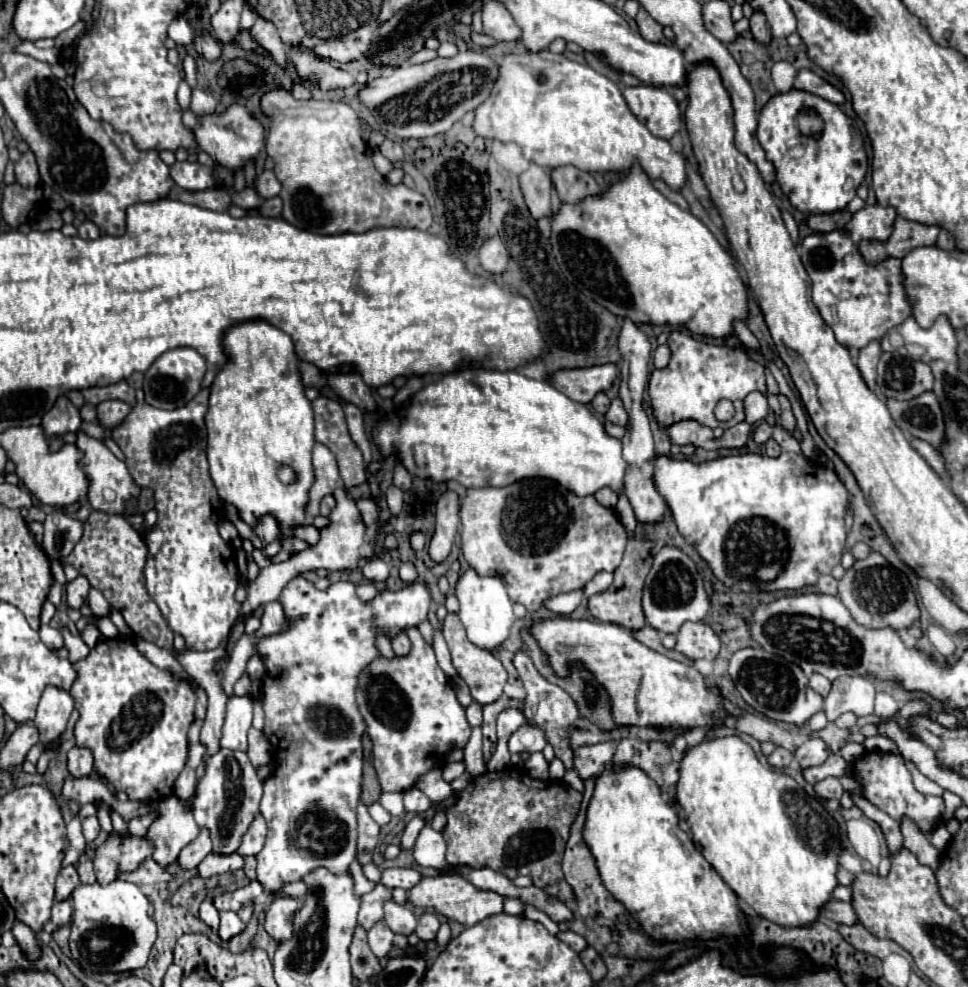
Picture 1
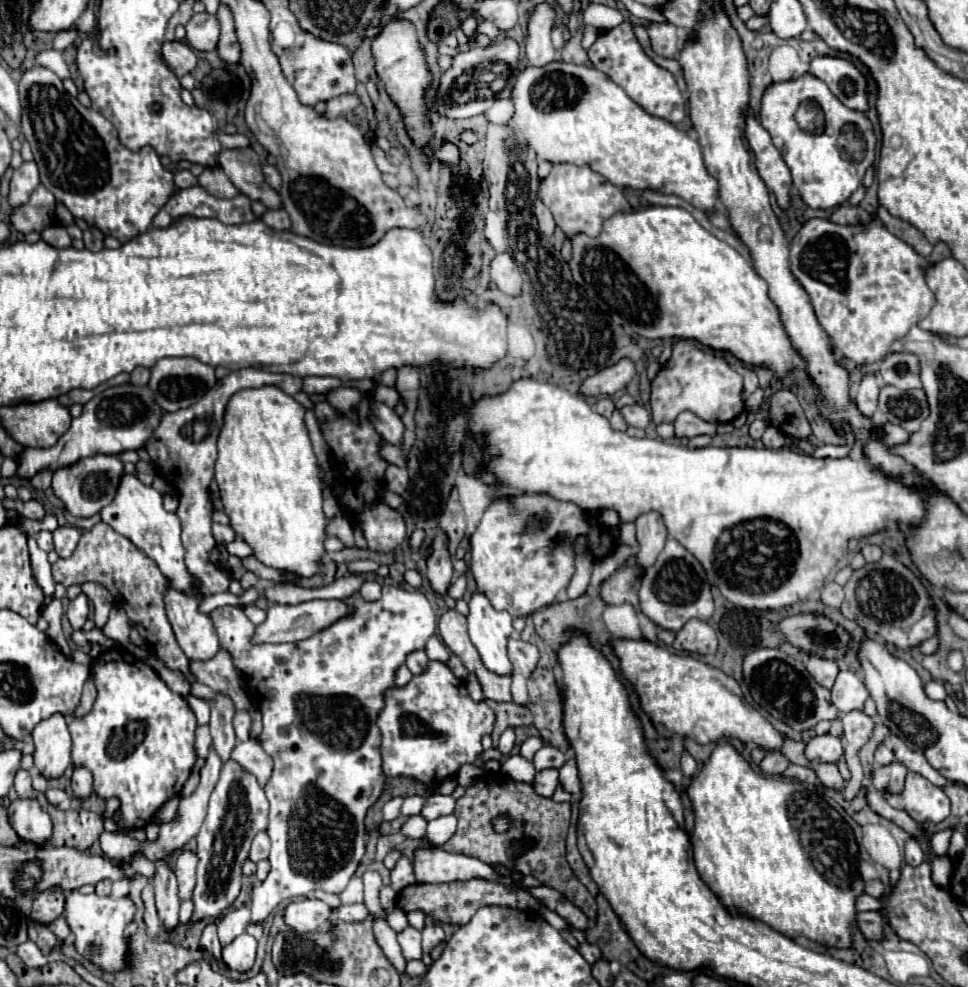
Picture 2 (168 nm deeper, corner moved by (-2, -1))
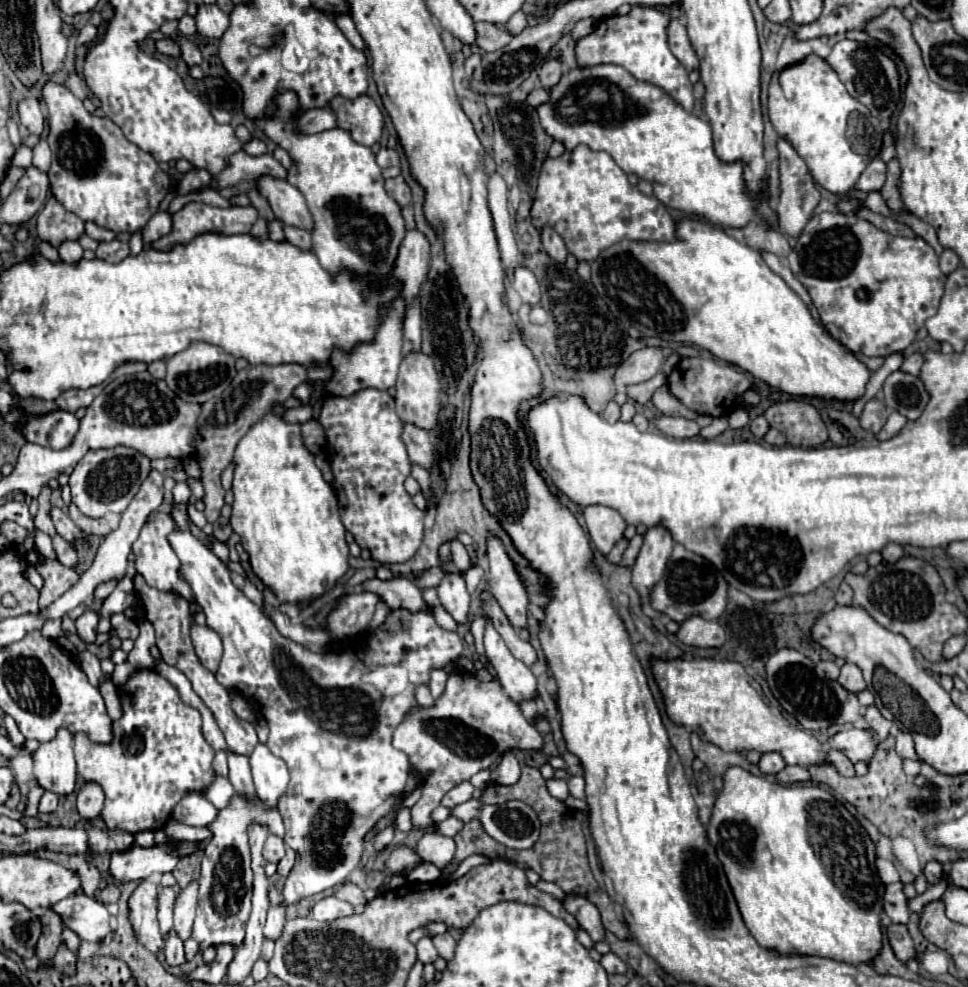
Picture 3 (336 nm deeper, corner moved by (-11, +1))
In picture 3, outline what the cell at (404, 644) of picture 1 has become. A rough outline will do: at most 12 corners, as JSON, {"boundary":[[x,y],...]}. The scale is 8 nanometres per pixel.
{"boundary":[[432,670],[430,692],[438,700],[446,688],[448,674],[444,670]]}

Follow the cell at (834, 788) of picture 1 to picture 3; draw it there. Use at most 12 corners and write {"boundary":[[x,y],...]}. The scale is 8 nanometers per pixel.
{"boundary":[[828,750],[830,764],[844,776],[854,776],[854,764],[840,750]]}

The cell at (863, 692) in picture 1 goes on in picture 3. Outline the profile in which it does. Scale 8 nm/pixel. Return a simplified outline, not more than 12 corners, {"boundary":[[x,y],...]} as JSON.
{"boundary":[[848,664],[840,668],[840,682],[856,694],[866,688],[862,670]]}

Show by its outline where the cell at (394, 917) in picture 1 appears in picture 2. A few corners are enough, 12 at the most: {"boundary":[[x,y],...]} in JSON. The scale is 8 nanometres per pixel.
{"boundary":[[407,926],[397,934],[405,960],[421,958],[421,932]]}

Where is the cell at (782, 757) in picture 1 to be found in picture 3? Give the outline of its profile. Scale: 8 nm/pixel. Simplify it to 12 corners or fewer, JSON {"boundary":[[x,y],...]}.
{"boundary":[[778,752],[762,754],[758,768],[762,774],[778,774],[784,760]]}

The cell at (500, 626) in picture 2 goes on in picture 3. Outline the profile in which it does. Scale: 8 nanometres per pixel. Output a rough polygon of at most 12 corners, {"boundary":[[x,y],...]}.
{"boundary":[[486,622],[484,648],[516,704],[538,696],[536,676]]}

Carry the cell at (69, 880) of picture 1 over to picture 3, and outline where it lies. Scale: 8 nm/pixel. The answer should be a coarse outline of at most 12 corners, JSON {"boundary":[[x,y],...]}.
{"boundary":[[52,908],[40,918],[36,956],[44,964],[62,944],[62,920]]}

